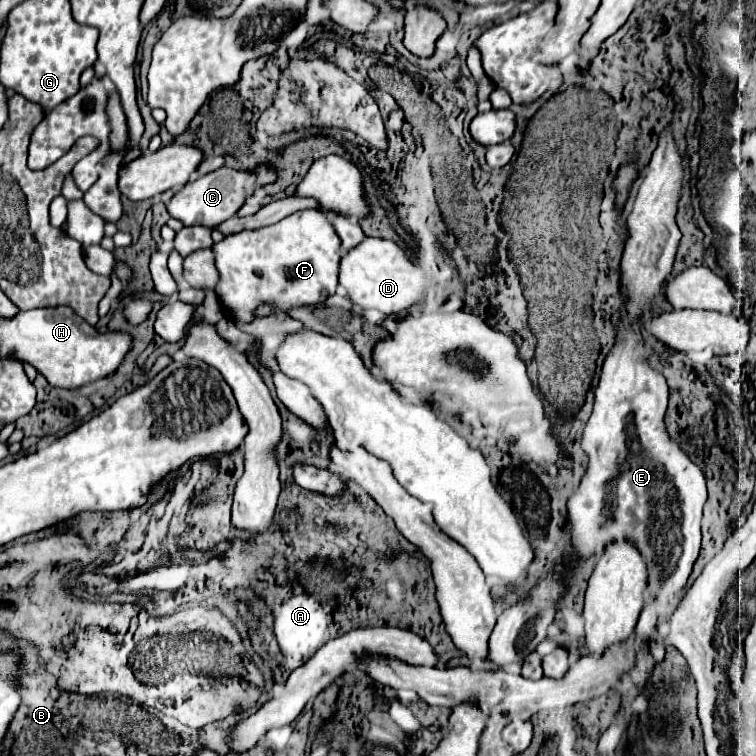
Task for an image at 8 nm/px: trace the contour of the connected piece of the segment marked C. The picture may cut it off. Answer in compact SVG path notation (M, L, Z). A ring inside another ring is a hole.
M261 166L253 172L241 172L241 170L231 170L231 168L219 168L211 174L205 174L193 182L187 182L181 190L175 192L175 196L167 202L167 212L171 218L181 220L185 226L215 226L233 216L241 206L247 196L251 196L257 188L265 184L273 184L277 180L275 172L269 166Z

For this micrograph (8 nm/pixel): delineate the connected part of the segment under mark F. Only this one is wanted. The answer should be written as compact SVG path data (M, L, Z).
M299 210L275 224L257 228L257 230L243 230L237 234L227 236L219 244L213 246L215 264L221 274L217 284L217 298L219 302L241 322L251 322L253 310L261 302L273 304L277 310L285 312L293 306L311 306L323 302L327 296L335 294L337 276L339 276L339 260L341 260L341 240L333 230L331 222L319 210Z

